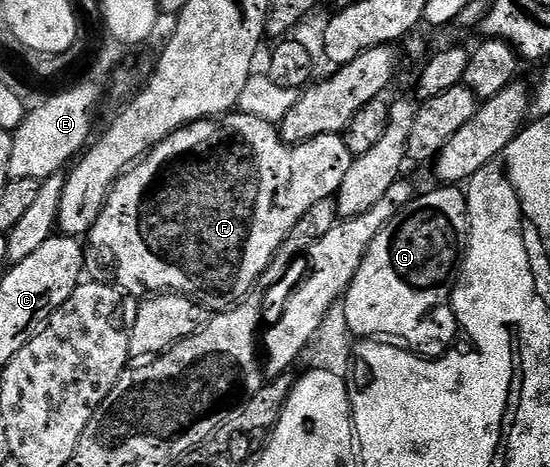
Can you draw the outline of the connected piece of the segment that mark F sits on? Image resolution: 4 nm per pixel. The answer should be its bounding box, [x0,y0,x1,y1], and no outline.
[89,112,352,312]

